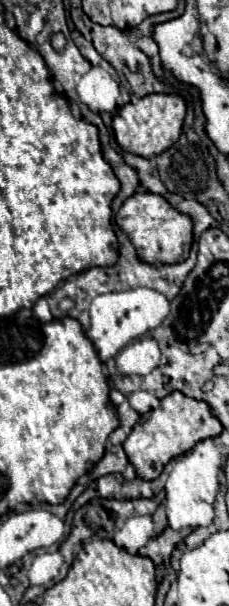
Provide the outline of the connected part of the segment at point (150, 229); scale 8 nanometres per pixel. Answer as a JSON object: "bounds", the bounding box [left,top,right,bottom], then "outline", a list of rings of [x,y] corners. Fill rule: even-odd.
{"bounds":[115,192,193,264],"outline":[[[141,192],[141,194],[127,198],[123,202],[123,206],[119,208],[115,222],[129,236],[131,244],[135,246],[135,250],[143,262],[177,264],[189,256],[189,250],[193,244],[191,218],[187,218],[185,214],[171,208],[171,204],[163,196],[157,196],[151,192]]]}

